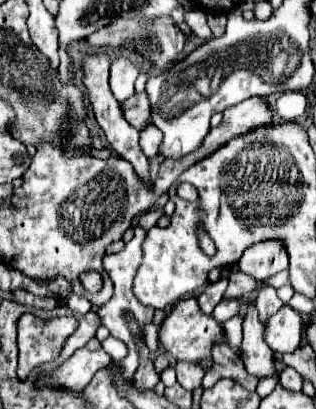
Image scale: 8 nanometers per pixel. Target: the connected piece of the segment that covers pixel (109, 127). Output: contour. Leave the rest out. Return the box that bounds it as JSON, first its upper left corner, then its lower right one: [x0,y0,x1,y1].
[84,55,148,179]

